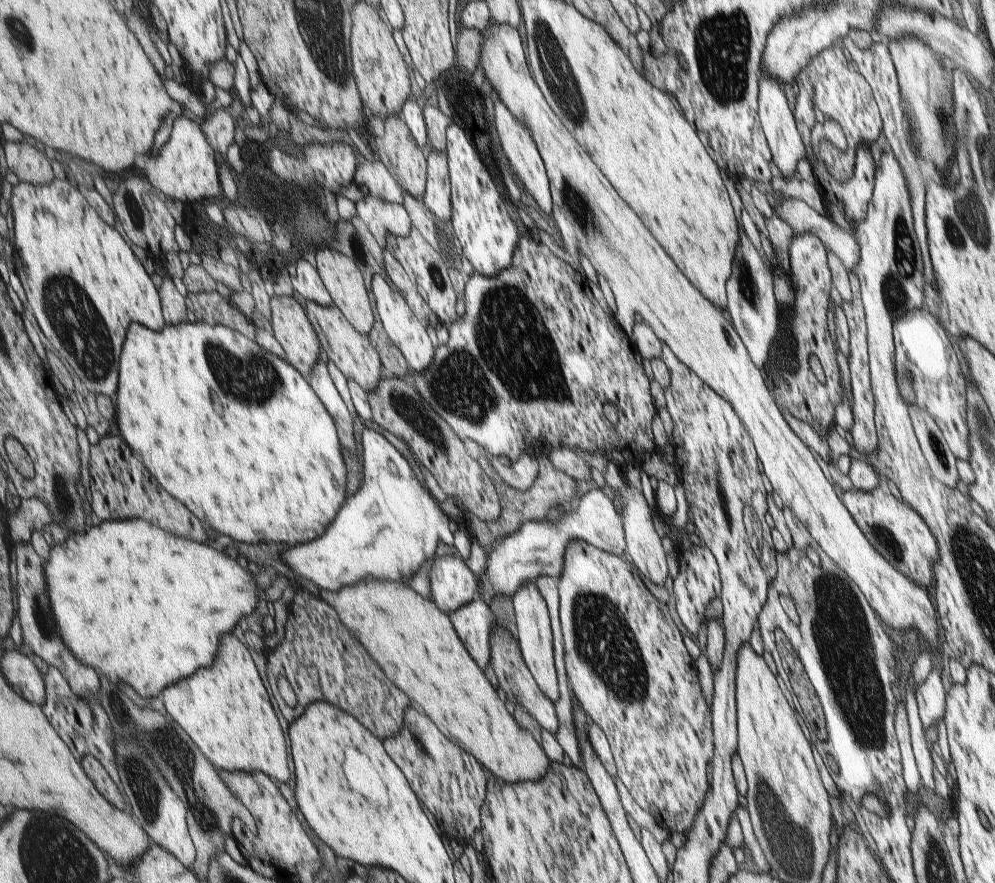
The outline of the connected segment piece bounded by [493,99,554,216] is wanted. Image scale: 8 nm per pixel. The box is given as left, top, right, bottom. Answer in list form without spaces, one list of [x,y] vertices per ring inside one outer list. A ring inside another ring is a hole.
[[[498,99],[493,103],[494,105],[494,120],[496,122],[496,130],[500,142],[502,142],[502,148],[509,160],[512,171],[518,176],[518,180],[522,182],[524,188],[534,198],[535,202],[539,205],[540,209],[547,215],[552,216],[552,202],[550,182],[543,163],[542,157],[538,152],[536,146],[534,146],[534,140],[528,132],[528,128],[518,122],[518,118],[502,104],[502,100]]]

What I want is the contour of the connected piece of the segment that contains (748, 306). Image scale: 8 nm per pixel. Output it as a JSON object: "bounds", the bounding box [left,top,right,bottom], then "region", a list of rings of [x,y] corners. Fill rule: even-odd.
{"bounds":[726,228,778,371],"region":[[[740,228],[740,244],[736,247],[732,276],[726,282],[726,290],[727,309],[734,322],[734,328],[741,335],[750,358],[763,371],[767,368],[770,348],[778,334],[778,302],[772,292],[772,274],[758,254],[756,248],[750,244],[748,235],[744,234],[744,228]]]}

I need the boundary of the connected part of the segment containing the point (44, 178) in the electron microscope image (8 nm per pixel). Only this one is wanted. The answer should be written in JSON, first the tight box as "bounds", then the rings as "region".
{"bounds":[5,141,57,186],"region":[[[6,141],[5,157],[9,168],[19,177],[20,181],[36,186],[46,186],[57,180],[50,158],[42,150],[38,150],[38,146],[30,142]]]}

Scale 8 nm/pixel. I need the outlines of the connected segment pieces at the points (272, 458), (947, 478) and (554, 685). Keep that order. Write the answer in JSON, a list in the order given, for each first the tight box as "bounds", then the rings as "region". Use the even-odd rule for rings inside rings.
[{"bounds":[118,321,350,546],"region":[[[199,321],[194,324],[192,322],[184,322],[184,324],[170,325],[167,324],[162,332],[158,332],[144,326],[143,324],[138,324],[134,322],[130,332],[128,332],[128,338],[126,338],[126,344],[124,344],[124,354],[122,354],[122,374],[120,374],[120,390],[118,390],[118,426],[119,430],[124,434],[124,438],[128,440],[128,444],[132,446],[134,454],[140,456],[146,466],[152,470],[152,474],[170,490],[170,494],[174,494],[178,500],[182,500],[184,504],[188,504],[192,508],[192,512],[198,514],[200,520],[204,520],[208,524],[208,518],[212,520],[212,526],[220,532],[226,532],[228,536],[236,538],[236,540],[242,540],[242,542],[288,542],[290,546],[298,546],[299,544],[308,544],[309,542],[314,542],[318,540],[320,536],[324,536],[328,532],[328,528],[332,526],[332,522],[338,518],[338,512],[344,508],[344,504],[348,502],[350,498],[349,494],[346,493],[346,488],[348,488],[348,468],[346,468],[346,462],[344,462],[344,456],[342,455],[342,436],[340,435],[340,430],[338,430],[338,422],[334,420],[333,414],[330,414],[330,410],[326,408],[325,402],[322,402],[322,398],[318,396],[317,390],[314,390],[311,381],[302,374],[301,370],[298,370],[290,361],[280,356],[266,350],[265,347],[261,345],[257,340],[248,338],[246,334],[238,332],[226,325],[213,325],[206,321]]]},{"bounds":[907,404,960,488],"region":[[[914,404],[907,408],[920,448],[932,474],[945,486],[954,488],[960,476],[956,468],[956,458],[949,449],[943,432],[932,420],[932,416],[922,408]]]},{"bounds":[511,582,560,704],"region":[[[535,582],[522,584],[522,588],[514,594],[516,596],[512,596],[511,601],[516,618],[517,640],[522,648],[522,658],[541,689],[545,691],[546,698],[556,704],[560,698],[559,682],[553,658],[553,632],[547,604],[538,592]]]}]

